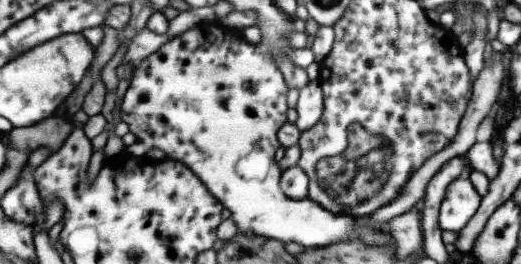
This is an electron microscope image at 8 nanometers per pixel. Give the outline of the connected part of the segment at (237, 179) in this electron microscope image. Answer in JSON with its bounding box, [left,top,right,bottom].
[120,27,394,248]

